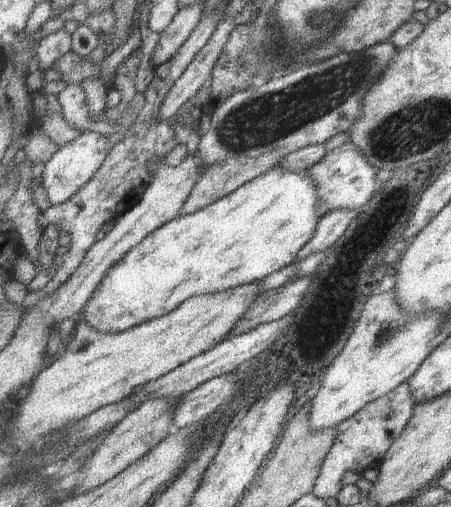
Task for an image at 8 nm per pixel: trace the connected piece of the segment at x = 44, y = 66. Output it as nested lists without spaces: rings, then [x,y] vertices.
[[[64,28],[45,35],[38,44],[36,52],[41,74],[45,70],[53,68],[53,64],[69,53],[72,50],[72,44],[72,34],[66,32]]]

